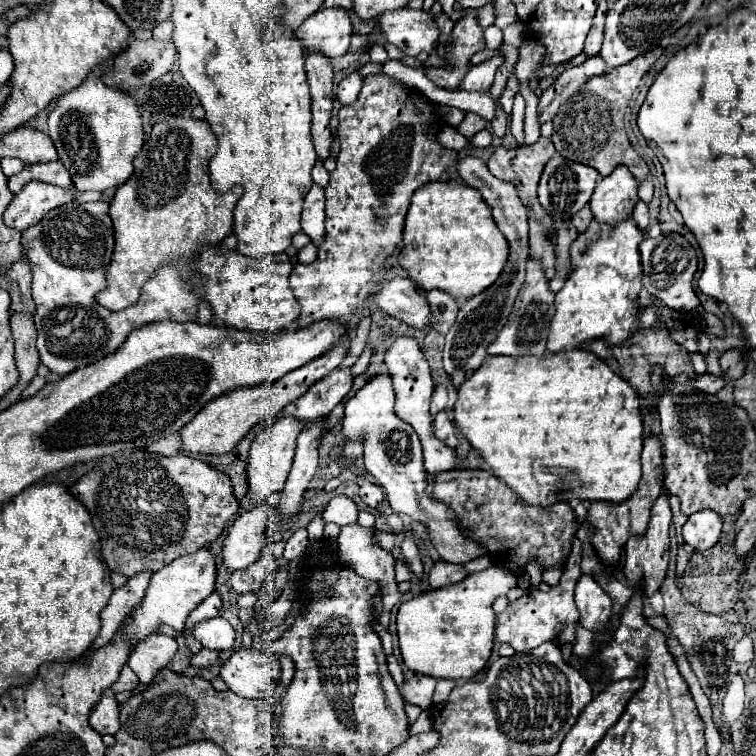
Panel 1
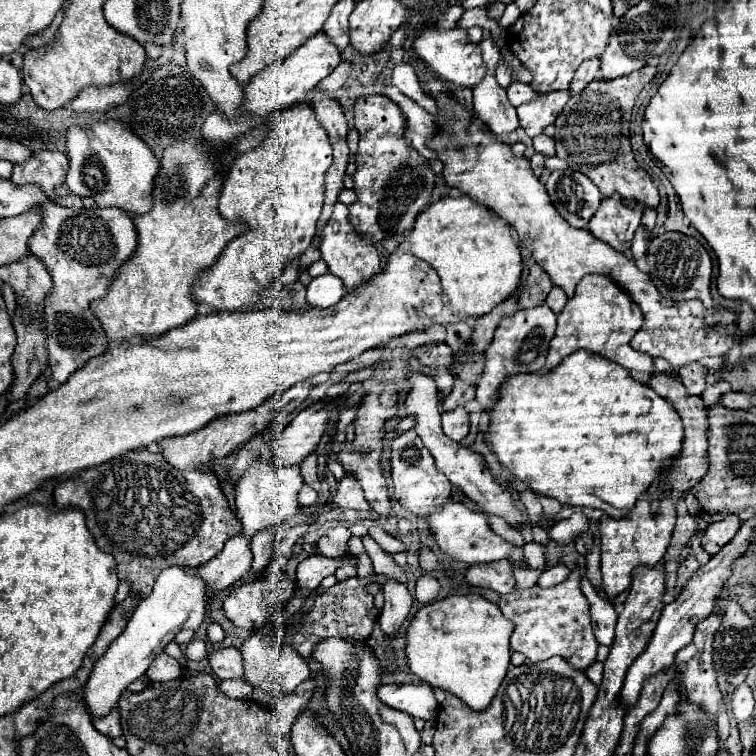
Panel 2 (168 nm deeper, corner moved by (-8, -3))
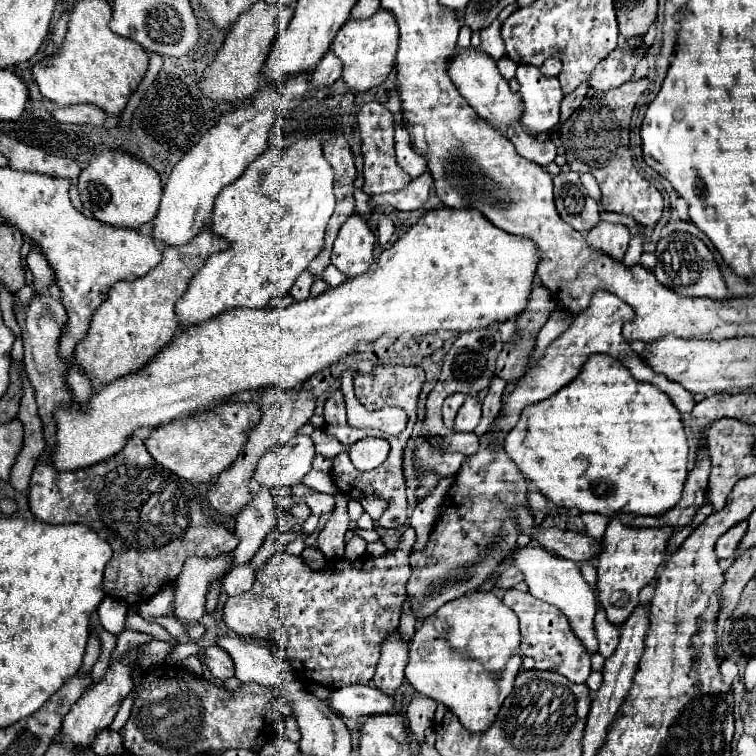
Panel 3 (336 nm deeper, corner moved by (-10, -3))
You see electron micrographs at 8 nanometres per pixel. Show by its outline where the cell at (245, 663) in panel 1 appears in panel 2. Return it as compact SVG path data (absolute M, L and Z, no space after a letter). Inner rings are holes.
M225 647L209 653L209 665L213 673L223 679L243 679L243 657L235 647Z

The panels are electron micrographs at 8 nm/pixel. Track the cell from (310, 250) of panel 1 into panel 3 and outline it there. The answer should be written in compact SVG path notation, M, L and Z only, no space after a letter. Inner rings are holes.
M329 265L329 267L323 271L321 279L323 279L323 281L327 281L327 285L331 285L331 287L337 287L337 285L341 285L341 283L345 281L343 273L339 273L333 265Z

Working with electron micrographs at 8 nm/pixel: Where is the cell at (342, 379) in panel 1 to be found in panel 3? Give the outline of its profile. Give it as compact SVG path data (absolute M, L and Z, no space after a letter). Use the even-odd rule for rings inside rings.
M295 435L259 459L253 479L263 487L287 487L299 483L315 459L315 443L309 435Z

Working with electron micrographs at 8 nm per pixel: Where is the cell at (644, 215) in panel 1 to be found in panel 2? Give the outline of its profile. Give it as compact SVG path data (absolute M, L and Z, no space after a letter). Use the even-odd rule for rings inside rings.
M639 226L635 232L632 244L631 244L631 253L635 260L640 259L647 253L648 241L647 238L650 236L648 231L645 231L644 227Z

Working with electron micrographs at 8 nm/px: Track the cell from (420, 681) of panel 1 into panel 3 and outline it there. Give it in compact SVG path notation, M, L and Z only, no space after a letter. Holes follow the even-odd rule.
M347 685L343 689L335 689L329 695L329 705L337 713L353 719L375 713L391 713L393 707L401 707L397 699L381 693L373 685Z

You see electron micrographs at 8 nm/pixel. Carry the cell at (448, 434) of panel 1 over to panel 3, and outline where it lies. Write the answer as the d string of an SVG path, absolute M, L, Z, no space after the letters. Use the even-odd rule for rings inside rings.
M469 397L467 403L461 405L461 409L453 421L453 427L461 433L473 431L479 425L479 419L481 419L481 401L477 397Z

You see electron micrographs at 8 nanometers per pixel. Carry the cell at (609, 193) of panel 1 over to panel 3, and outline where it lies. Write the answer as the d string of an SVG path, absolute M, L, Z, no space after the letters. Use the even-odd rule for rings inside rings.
M599 221L587 233L587 241L593 245L593 249L599 249L619 261L623 259L623 255L627 251L629 239L631 239L629 227L625 227L621 223L609 223L609 221Z

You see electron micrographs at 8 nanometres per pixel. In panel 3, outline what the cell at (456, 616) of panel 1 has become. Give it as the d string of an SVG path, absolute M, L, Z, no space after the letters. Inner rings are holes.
M475 591L445 603L415 631L405 677L417 693L445 703L465 729L481 733L513 691L519 669L519 619L495 593Z

